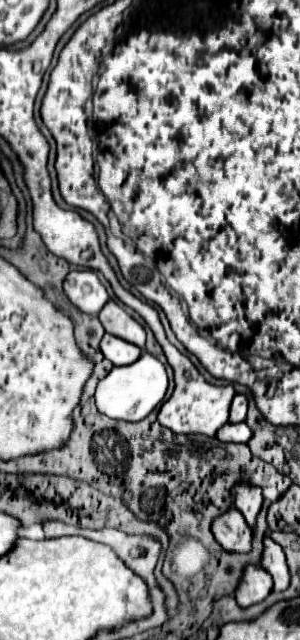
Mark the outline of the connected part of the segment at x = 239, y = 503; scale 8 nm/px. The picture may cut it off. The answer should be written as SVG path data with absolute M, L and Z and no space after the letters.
M238 482L230 490L232 494L232 506L242 512L246 522L254 526L256 514L262 508L262 490L258 486L250 486L248 482Z

